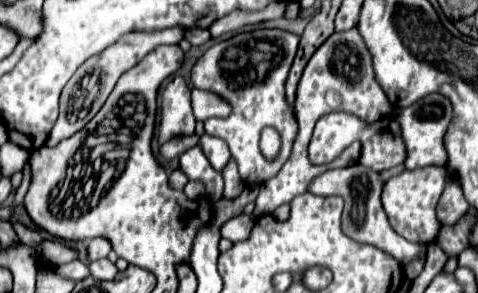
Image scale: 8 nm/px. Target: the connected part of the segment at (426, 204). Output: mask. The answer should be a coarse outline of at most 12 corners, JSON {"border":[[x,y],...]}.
{"border":[[446,168],[404,170],[386,182],[392,228],[434,242]]}

